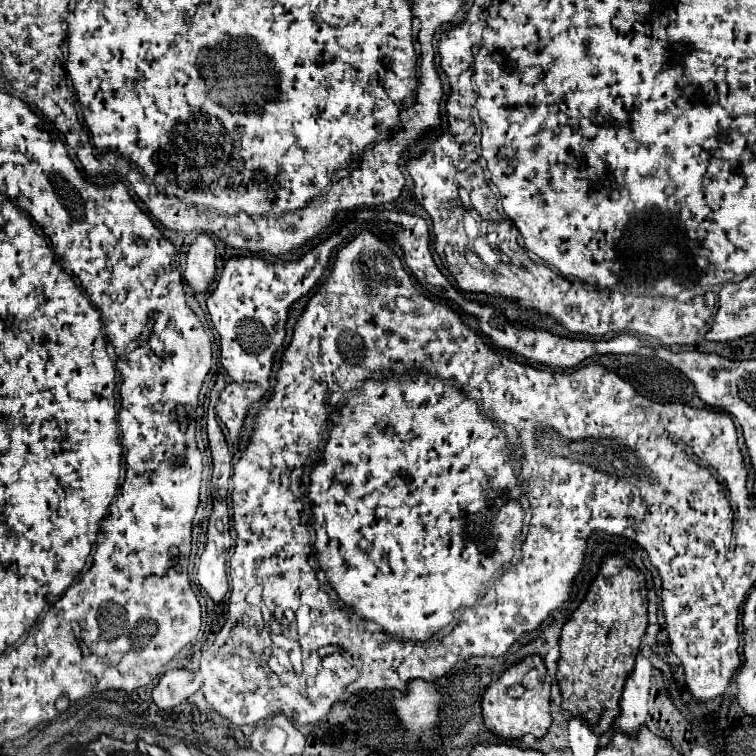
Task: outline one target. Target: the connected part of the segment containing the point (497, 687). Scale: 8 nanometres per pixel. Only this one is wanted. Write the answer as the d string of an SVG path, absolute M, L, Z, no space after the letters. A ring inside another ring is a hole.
M526 656L522 662L508 668L496 682L492 682L482 698L482 716L486 726L502 738L520 738L522 734L534 734L542 738L550 728L550 688L552 680L548 676L542 656Z

